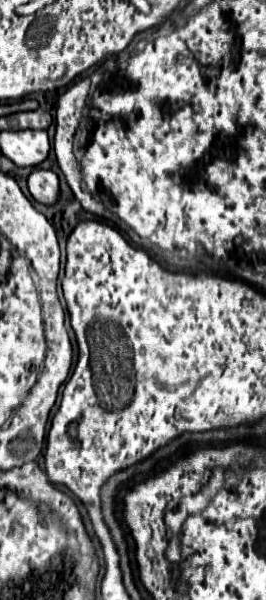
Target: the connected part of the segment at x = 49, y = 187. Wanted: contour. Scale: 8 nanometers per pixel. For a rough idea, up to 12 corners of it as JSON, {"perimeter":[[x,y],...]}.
{"perimeter":[[36,169],[28,177],[32,197],[54,205],[60,181],[54,171]]}

